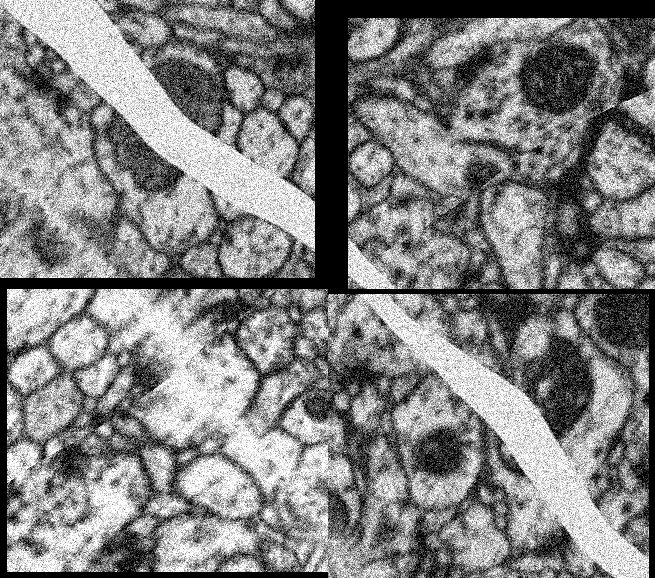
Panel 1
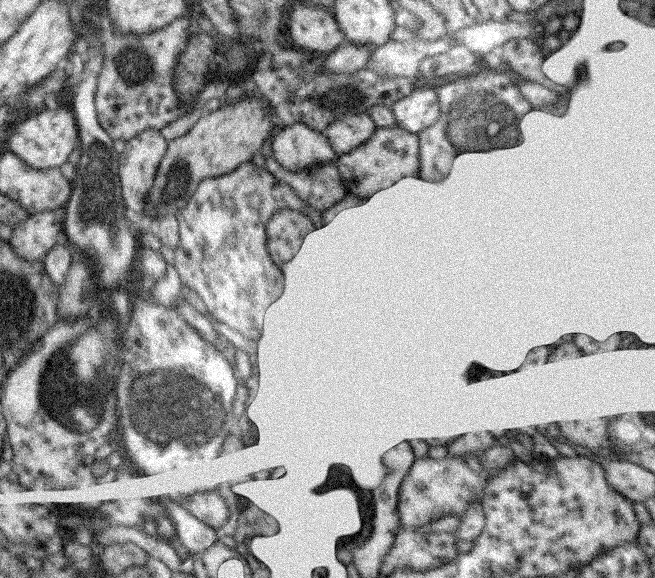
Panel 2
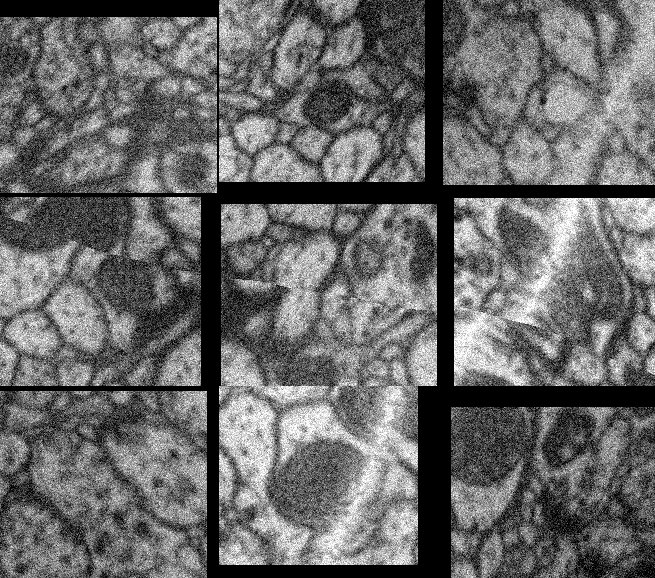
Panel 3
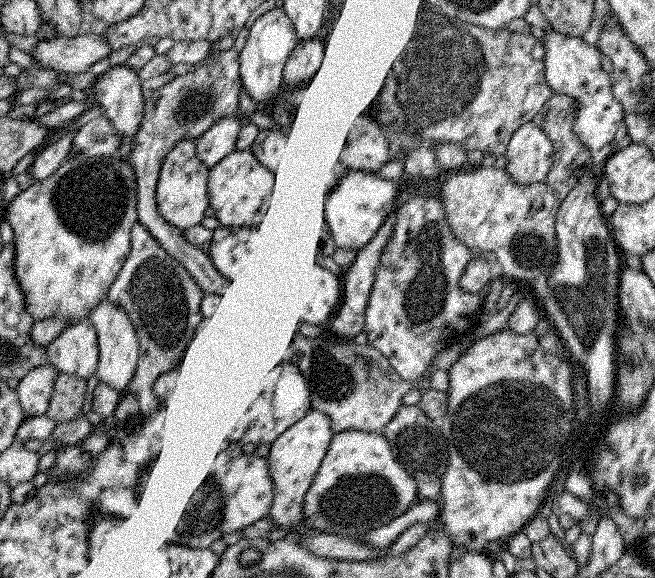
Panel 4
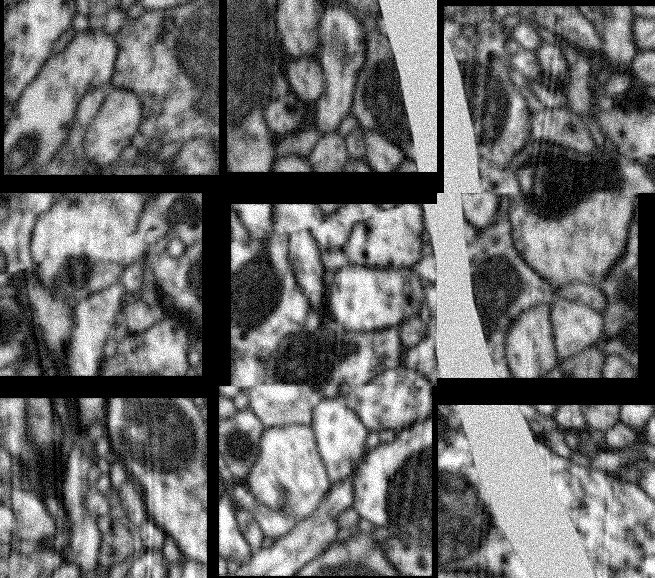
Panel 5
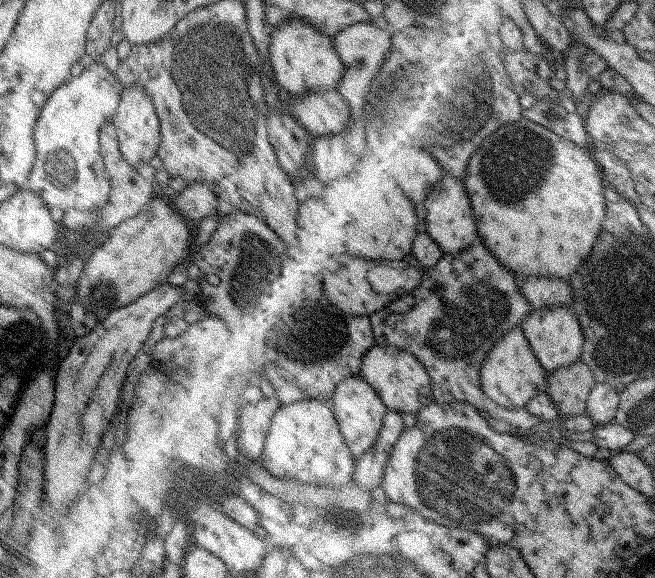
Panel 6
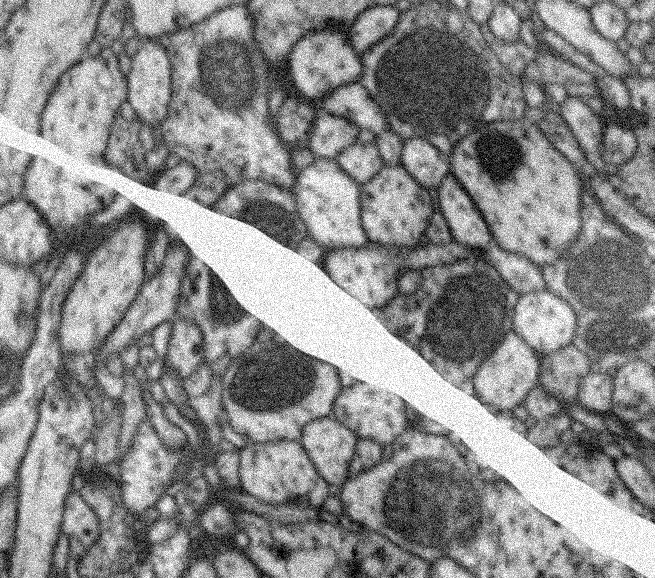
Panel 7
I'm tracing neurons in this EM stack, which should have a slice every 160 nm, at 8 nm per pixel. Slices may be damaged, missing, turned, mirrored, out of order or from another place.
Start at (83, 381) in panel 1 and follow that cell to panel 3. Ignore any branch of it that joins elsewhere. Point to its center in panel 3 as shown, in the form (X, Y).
(71, 376)

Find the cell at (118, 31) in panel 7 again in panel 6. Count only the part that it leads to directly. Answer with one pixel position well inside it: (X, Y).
(100, 33)

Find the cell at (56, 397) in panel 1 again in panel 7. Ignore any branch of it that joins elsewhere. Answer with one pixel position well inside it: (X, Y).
(561, 375)

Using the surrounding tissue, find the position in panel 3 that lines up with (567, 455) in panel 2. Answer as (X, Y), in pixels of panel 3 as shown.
(62, 425)

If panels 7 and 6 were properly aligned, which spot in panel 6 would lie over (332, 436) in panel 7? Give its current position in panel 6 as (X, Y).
(352, 399)

